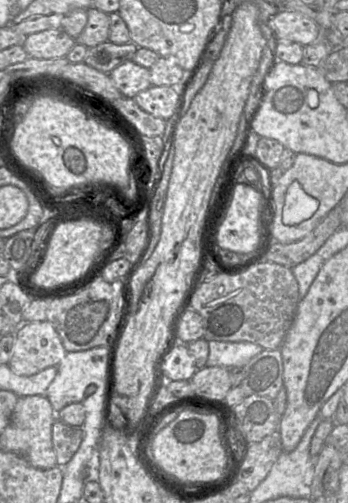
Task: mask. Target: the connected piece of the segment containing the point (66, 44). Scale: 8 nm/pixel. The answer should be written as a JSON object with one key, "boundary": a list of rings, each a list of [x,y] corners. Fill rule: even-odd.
{"boundary":[[[62,28],[33,33],[22,40],[27,55],[42,60],[66,58],[75,44]]]}

